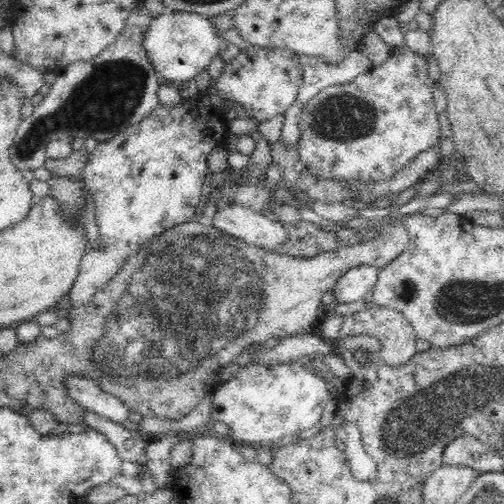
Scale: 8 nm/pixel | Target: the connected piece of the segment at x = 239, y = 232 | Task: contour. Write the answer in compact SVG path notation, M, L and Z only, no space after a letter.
M240 204L220 208L214 216L213 225L248 245L262 247L270 253L282 246L289 235L282 222L270 220L252 207Z

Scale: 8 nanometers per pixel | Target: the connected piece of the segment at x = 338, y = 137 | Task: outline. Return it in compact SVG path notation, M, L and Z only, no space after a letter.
M408 48L406 50L391 50L388 60L385 60L381 66L374 67L366 74L356 76L352 82L347 84L335 85L321 90L312 100L309 100L304 106L298 119L297 125L301 130L299 138L299 147L297 148L300 160L307 166L308 172L312 176L318 178L338 178L338 179L358 179L359 181L382 181L394 176L396 172L400 172L402 168L408 166L420 152L438 146L441 140L441 124L439 123L438 112L434 102L434 84L430 80L428 74L428 64L426 58L412 52Z

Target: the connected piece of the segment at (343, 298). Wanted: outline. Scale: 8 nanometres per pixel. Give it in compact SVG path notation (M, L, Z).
M367 264L349 268L333 286L334 302L356 302L366 299L368 290L377 283L379 269Z

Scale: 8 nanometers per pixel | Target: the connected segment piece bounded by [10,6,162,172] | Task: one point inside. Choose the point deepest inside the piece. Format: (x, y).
(102, 97)

